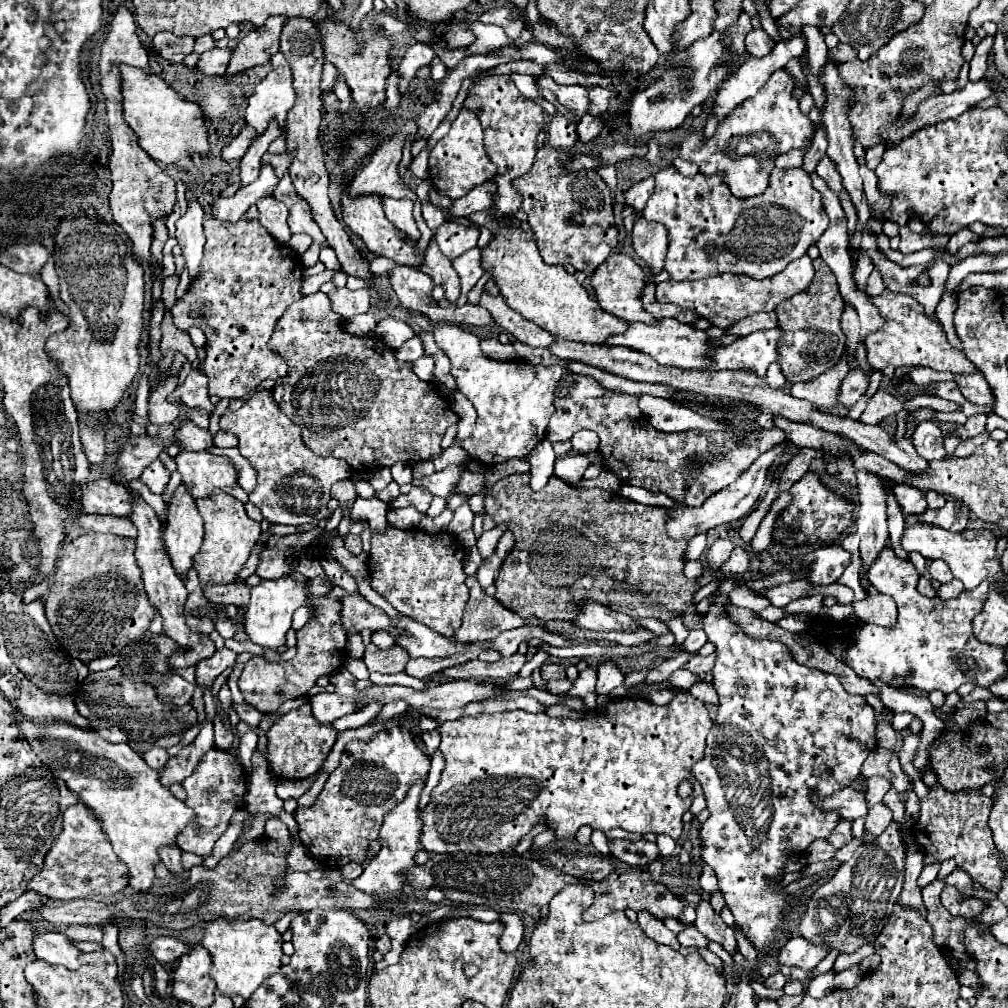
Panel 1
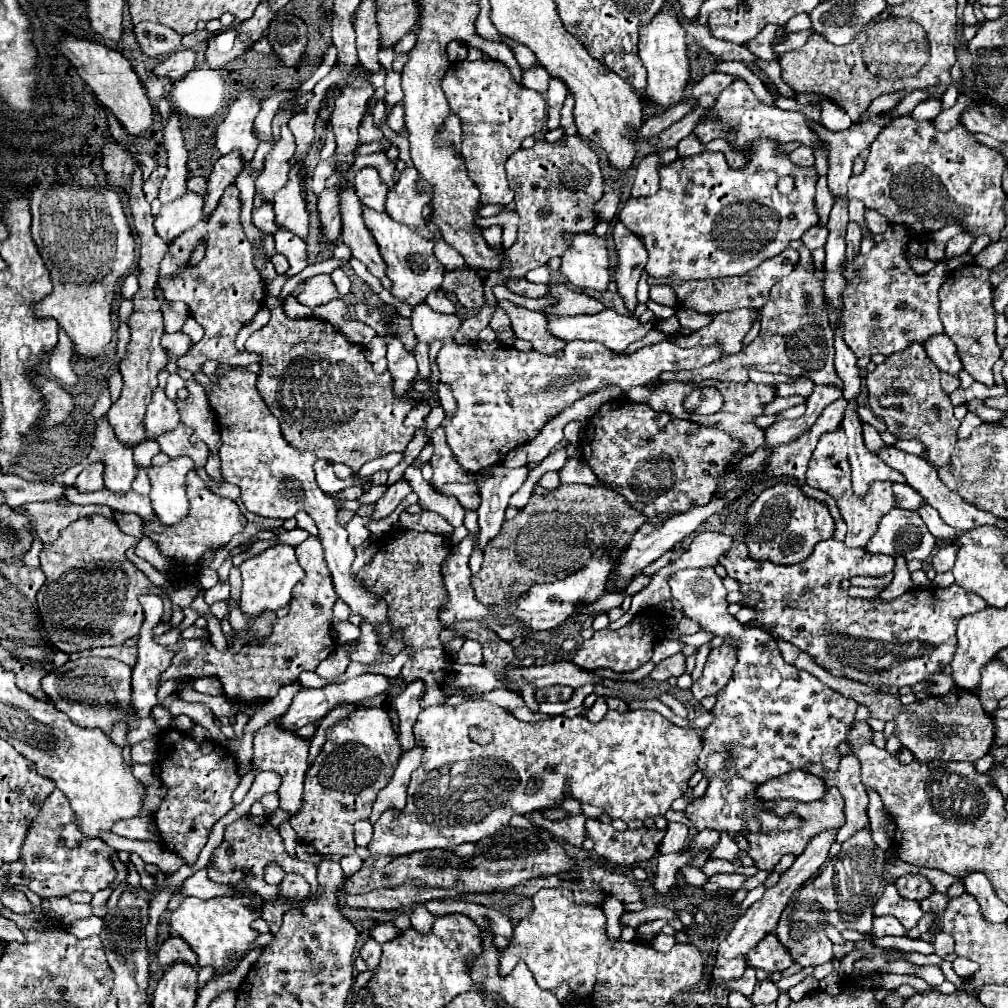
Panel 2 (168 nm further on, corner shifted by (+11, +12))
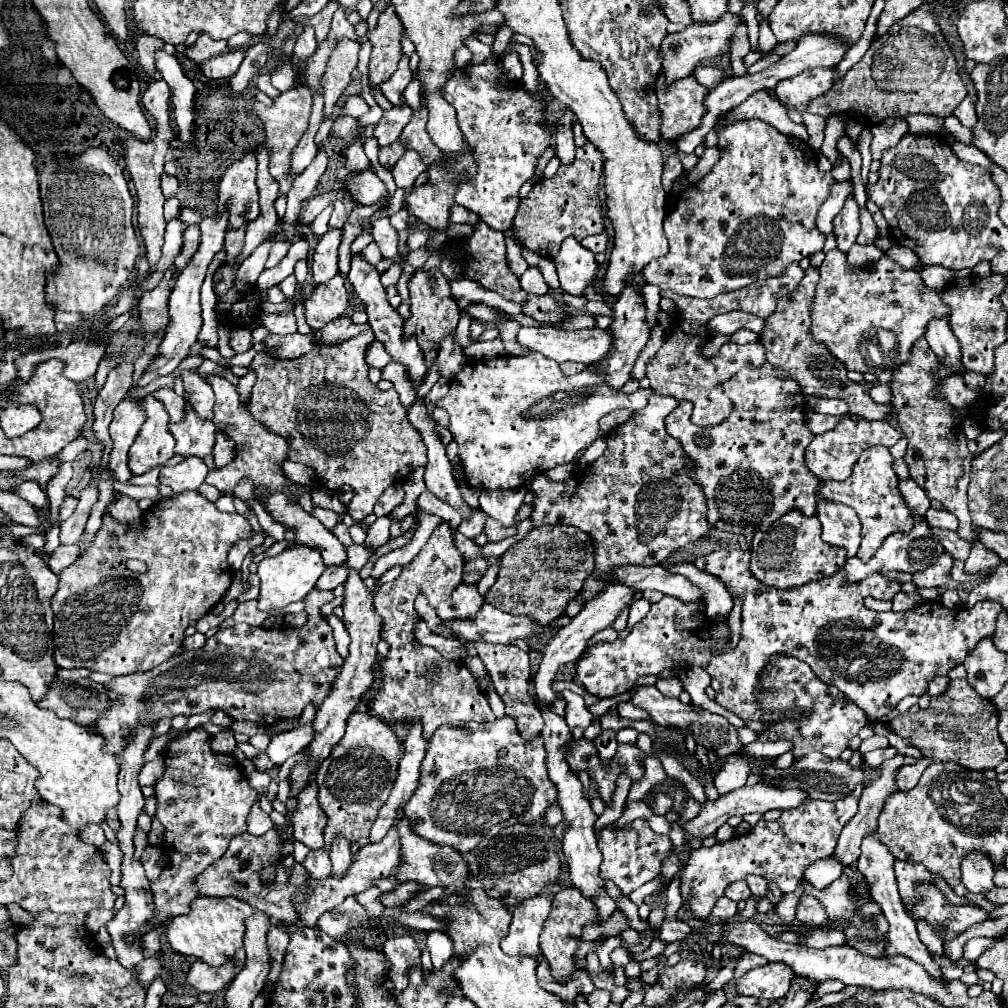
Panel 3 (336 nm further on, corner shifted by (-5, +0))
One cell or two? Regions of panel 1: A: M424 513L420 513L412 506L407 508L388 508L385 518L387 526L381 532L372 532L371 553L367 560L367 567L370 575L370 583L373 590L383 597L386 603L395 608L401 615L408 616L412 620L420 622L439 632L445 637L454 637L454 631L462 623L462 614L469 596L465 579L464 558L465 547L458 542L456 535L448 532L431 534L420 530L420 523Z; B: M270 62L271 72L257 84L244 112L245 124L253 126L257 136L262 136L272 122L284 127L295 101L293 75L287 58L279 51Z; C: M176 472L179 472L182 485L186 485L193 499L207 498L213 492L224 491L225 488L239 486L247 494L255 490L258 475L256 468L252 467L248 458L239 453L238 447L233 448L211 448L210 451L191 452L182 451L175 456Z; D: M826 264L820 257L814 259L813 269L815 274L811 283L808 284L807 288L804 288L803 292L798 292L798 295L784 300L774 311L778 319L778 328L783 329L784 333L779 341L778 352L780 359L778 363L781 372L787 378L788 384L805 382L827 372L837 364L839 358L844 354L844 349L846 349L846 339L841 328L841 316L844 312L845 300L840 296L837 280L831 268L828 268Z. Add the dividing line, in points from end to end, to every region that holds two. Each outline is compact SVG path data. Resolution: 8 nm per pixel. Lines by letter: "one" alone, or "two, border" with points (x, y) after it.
A: two, border (388, 522), (402, 529), (418, 527)
B: one
C: two, border (209, 451), (226, 455), (232, 461), (236, 469), (236, 482), (238, 484)
D: one

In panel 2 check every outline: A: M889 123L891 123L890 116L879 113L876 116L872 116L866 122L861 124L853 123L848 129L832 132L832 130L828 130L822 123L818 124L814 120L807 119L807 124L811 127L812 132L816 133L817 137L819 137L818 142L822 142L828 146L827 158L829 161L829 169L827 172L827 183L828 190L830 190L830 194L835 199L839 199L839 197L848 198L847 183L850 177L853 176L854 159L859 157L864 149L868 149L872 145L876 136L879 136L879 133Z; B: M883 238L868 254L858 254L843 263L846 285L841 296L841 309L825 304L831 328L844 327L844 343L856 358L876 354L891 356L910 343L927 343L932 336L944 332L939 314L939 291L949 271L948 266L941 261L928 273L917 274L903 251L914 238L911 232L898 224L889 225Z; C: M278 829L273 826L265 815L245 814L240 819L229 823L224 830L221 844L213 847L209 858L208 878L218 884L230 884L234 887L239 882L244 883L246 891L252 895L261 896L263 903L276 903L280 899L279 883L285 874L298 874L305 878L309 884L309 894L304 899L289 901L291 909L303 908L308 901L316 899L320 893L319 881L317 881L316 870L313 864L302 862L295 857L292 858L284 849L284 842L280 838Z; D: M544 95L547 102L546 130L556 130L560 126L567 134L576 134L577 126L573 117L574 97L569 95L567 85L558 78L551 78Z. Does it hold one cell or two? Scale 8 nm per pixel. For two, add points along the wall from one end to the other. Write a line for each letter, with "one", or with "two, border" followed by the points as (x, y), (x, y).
A: one
B: one
C: two, border (285, 873), (276, 864), (271, 864), (264, 871), (264, 879), (268, 883), (278, 885)
D: two, border (568, 94), (559, 109), (559, 125)

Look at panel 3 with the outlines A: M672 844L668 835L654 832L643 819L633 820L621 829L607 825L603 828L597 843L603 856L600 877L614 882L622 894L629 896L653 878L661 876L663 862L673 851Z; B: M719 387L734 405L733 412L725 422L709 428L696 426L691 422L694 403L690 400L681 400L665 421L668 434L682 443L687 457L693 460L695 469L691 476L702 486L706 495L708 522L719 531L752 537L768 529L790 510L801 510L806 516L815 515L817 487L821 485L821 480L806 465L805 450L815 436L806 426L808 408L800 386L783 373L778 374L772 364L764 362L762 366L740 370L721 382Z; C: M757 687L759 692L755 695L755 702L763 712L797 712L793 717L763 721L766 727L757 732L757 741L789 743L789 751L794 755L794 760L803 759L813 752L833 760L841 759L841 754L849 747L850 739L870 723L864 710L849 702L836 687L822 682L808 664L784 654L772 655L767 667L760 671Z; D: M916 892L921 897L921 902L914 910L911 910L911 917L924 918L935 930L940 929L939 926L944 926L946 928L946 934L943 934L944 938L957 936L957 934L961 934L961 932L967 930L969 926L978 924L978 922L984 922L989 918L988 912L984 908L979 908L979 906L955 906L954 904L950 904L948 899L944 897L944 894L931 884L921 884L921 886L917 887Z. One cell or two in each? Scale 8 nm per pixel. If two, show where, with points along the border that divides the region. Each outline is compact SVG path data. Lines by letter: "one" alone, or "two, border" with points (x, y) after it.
A: one
B: one
C: one
D: one

